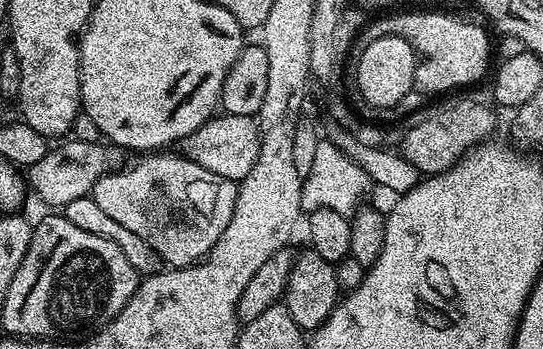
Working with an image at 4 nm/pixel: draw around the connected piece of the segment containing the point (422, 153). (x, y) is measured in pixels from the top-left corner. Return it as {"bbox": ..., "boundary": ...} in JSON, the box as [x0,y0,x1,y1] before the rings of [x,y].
{"bbox":[400,99,494,176],"boundary":[[[454,99],[404,131],[400,154],[423,176],[439,175],[460,162],[467,151],[487,142],[493,131],[494,115],[484,104],[474,99]]]}

